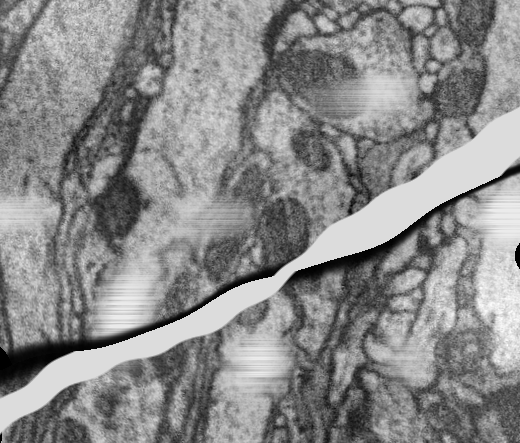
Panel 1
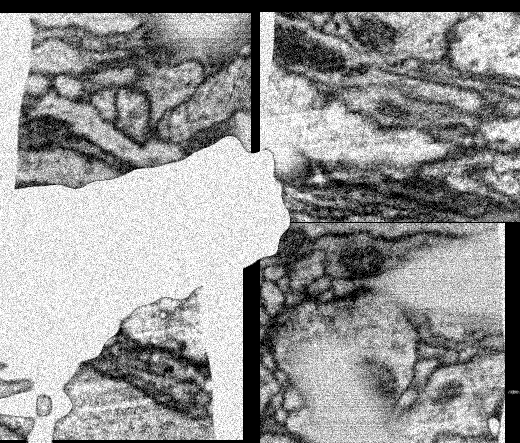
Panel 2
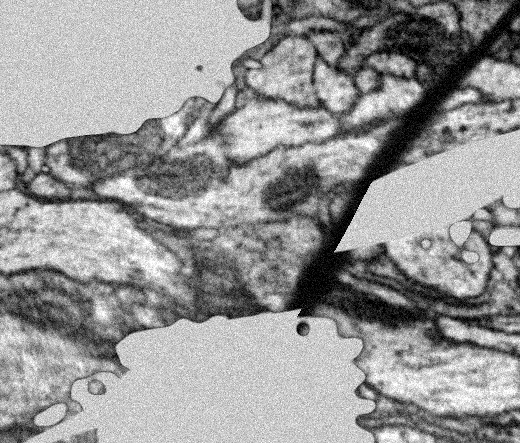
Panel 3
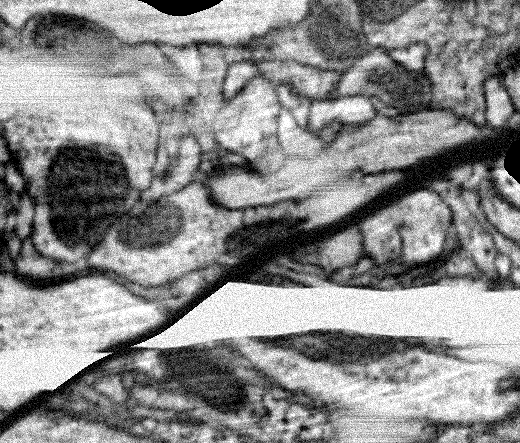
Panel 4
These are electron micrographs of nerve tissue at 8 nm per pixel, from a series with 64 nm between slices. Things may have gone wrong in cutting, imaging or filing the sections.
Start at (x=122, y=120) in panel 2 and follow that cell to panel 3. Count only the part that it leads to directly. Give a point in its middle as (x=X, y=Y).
(x=398, y=65)

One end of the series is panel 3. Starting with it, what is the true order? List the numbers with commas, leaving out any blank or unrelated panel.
3, 4, 1, 2

